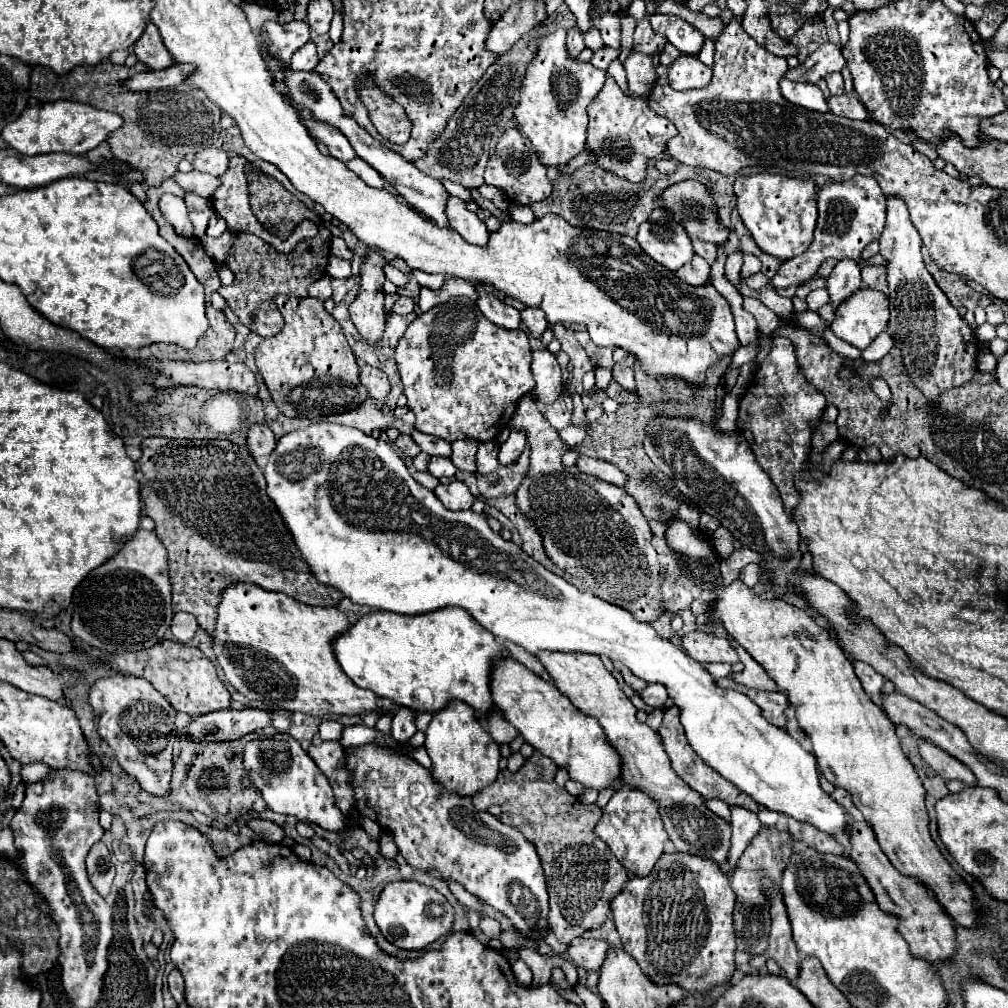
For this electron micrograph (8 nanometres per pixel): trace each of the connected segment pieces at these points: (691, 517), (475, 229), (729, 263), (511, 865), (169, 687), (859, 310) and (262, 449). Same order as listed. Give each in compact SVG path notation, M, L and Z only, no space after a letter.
M680 506L680 508L678 508L678 514L670 514L668 520L670 520L670 518L682 518L682 520L690 522L690 526L698 526L700 514L698 514L694 508L690 508L690 506Z
M450 196L448 198L448 204L446 204L446 214L448 214L448 220L450 220L450 226L454 226L454 230L470 244L476 244L476 246L486 246L488 244L488 236L490 232L486 230L484 222L478 220L478 216L474 212L468 212L466 210L466 204L456 198L456 196Z
M742 252L733 253L727 257L725 264L725 276L734 285L742 283L742 279L740 276L742 264L743 264Z
M376 744L348 748L346 754L348 754L346 756L348 770L354 776L352 786L356 792L356 810L362 816L368 816L374 822L378 822L394 836L394 842L400 854L412 868L442 870L442 874L454 878L458 884L462 884L470 894L480 898L484 904L490 904L494 910L502 912L512 922L512 926L520 936L532 942L546 938L548 892L544 882L544 870L534 844L526 840L520 830L502 824L498 818L494 818L488 812L476 810L470 798L456 798L448 790L442 790L442 786L438 786L432 780L430 770L414 762L408 754L400 754Z
M162 640L142 652L112 654L104 662L108 662L108 666L118 672L146 678L164 694L164 698L170 702L170 706L176 712L184 712L192 718L206 714L206 712L230 708L230 692L218 678L216 666L194 646L172 642L172 640Z
M862 288L838 306L832 332L864 350L886 328L890 318L888 306L890 302L886 294L872 288Z
M254 424L248 432L248 450L254 458L268 456L276 448L276 436L266 424Z

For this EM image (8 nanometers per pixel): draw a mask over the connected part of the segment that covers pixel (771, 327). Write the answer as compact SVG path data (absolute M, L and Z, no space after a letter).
M744 298L744 308L756 318L760 332L770 334L770 332L774 332L782 324L782 320L770 308L766 308L762 302L758 302L754 298Z

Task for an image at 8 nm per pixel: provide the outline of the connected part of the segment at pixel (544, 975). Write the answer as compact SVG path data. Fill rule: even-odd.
M523 947L518 950L518 958L522 959L530 968L533 974L533 986L541 986L551 979L551 971L554 967L566 968L566 960L557 957L541 955L533 947Z

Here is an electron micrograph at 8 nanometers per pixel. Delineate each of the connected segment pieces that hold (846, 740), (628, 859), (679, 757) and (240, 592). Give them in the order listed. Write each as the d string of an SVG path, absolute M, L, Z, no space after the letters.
M740 580L720 590L712 620L718 620L788 694L788 702L796 708L800 728L812 740L820 772L832 786L844 788L852 796L854 806L874 828L890 862L902 874L920 878L958 924L972 926L976 920L974 894L930 838L924 806L926 790L900 748L894 724L880 706L862 694L852 662L834 636L822 630L804 610L784 600L760 600Z
M622 786L614 792L610 802L604 808L604 814L600 822L596 824L596 830L600 840L608 844L612 854L622 862L622 866L632 872L634 876L648 876L658 858L664 852L664 842L668 840L668 834L664 830L664 824L660 820L658 802L652 800L646 792L638 790L636 786Z
M676 706L670 708L670 710L664 714L664 720L662 720L662 726L660 726L658 734L660 734L662 742L664 742L664 750L666 750L668 758L670 758L670 762L672 762L672 770L674 770L692 790L696 790L702 798L706 798L706 800L708 800L708 798L718 798L718 800L728 802L730 806L736 804L736 806L742 806L742 808L752 810L752 812L758 812L758 810L760 810L760 806L758 806L748 794L742 794L742 790L738 790L732 782L726 782L716 770L712 770L710 766L706 766L706 764L698 758L698 754L694 754L694 750L690 750L690 744L686 742L686 736L682 734L682 724L680 724L678 708L676 708Z
M240 582L222 592L222 602L218 604L218 624L212 636L212 650L218 658L216 664L224 670L226 680L240 694L248 696L250 700L264 702L270 708L302 712L314 718L322 718L324 714L366 716L370 712L378 712L378 716L384 716L388 714L388 710L378 706L378 696L370 690L358 688L338 666L332 642L348 628L350 622L338 608L306 606L286 594L268 592L260 586Z

